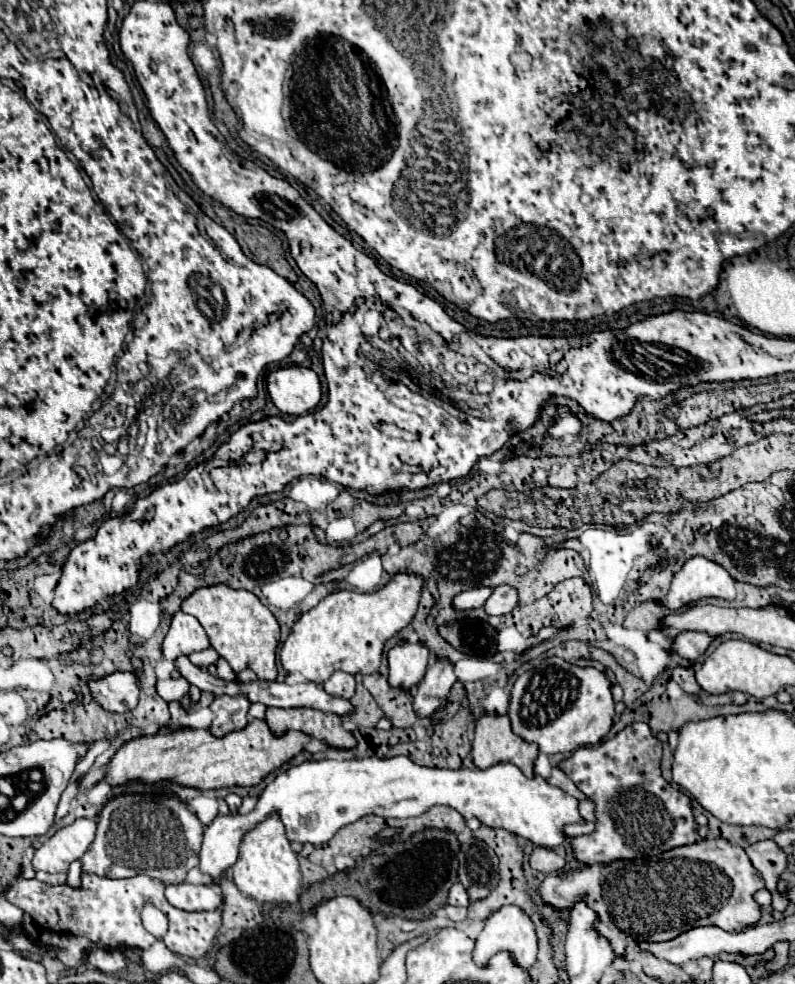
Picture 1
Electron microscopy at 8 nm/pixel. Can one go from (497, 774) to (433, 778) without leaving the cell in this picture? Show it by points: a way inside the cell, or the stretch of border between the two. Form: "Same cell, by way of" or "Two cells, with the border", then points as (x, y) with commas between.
Same cell, by way of (465, 776)

